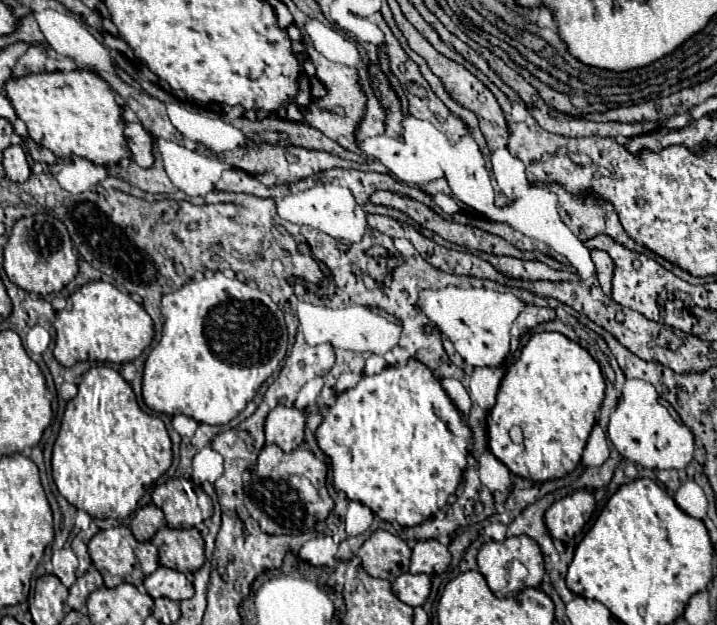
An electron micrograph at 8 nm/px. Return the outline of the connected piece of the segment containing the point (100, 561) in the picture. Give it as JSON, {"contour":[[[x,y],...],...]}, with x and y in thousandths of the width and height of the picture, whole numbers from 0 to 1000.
{"contour":[[[173,842],[139,848],[123,867],[123,886],[145,925],[151,941],[159,941],[170,931],[181,931],[187,938],[198,938],[198,925],[212,918],[222,906],[220,878],[211,866],[194,867],[184,858],[184,851]]]}

